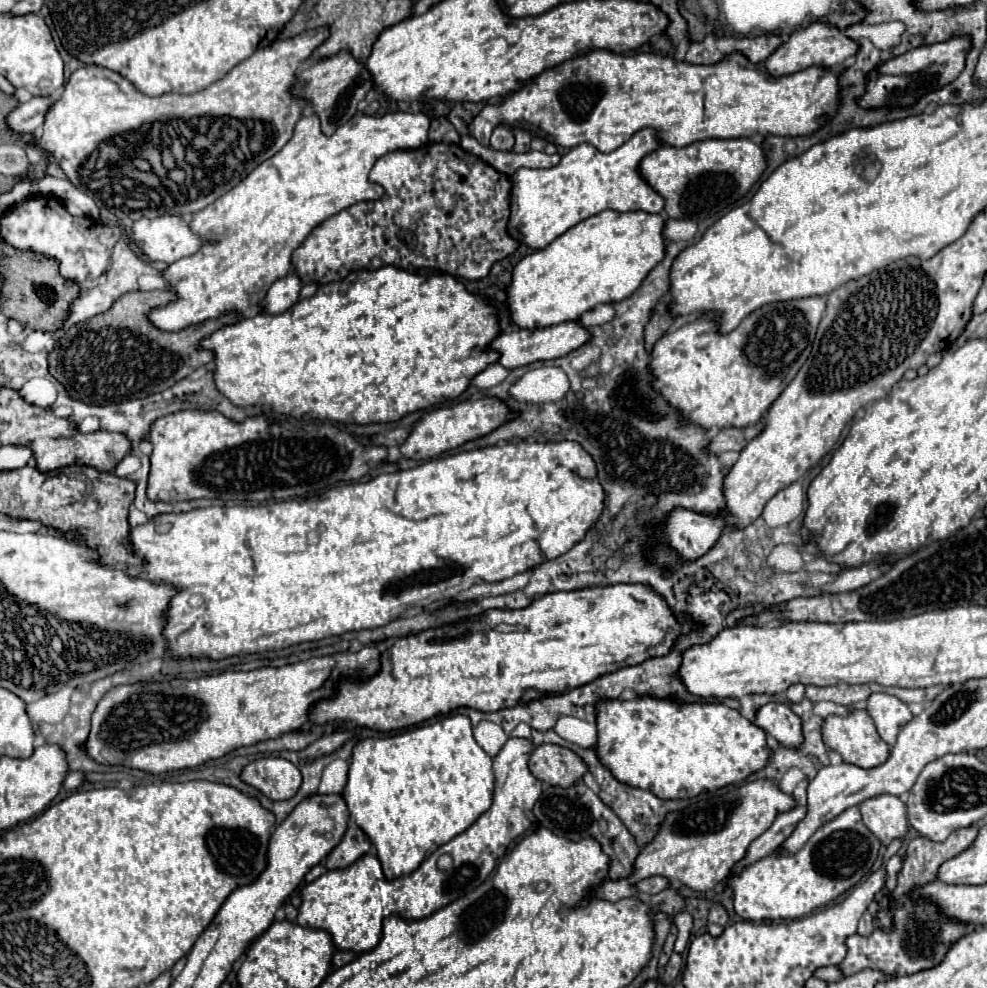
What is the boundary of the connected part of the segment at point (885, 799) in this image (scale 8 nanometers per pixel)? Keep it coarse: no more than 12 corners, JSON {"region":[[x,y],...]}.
{"region":[[878,795],[858,807],[864,825],[888,845],[906,835],[906,805]]}

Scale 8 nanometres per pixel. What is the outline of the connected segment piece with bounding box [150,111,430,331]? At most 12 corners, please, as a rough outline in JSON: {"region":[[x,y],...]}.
{"region":[[356,113],[292,139],[194,215],[218,243],[172,263],[182,331],[250,315],[314,227],[382,197],[376,159],[428,143],[426,113]]}

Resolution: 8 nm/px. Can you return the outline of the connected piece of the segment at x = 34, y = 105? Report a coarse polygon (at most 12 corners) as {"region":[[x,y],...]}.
{"region":[[34,97],[8,115],[16,133],[42,136],[52,97]]}

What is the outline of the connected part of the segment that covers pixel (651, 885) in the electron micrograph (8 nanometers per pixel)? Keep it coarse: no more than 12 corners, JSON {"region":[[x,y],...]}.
{"region":[[654,876],[636,884],[638,892],[655,895],[670,887],[666,877]]}

